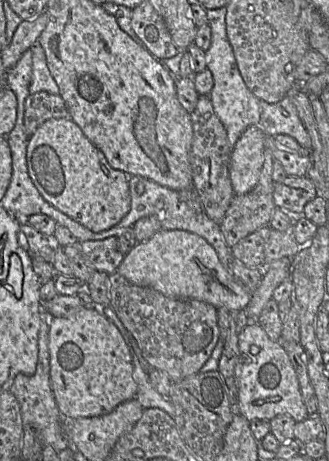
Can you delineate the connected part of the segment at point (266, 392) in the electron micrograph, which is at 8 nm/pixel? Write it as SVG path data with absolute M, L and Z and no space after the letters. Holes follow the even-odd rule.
M250 321L239 335L239 361L235 366L238 386L238 412L250 422L271 420L280 414L288 414L296 422L309 417L303 401L299 380L290 358L282 344L269 338L257 321ZM257 345L260 352L253 355L250 346Z

